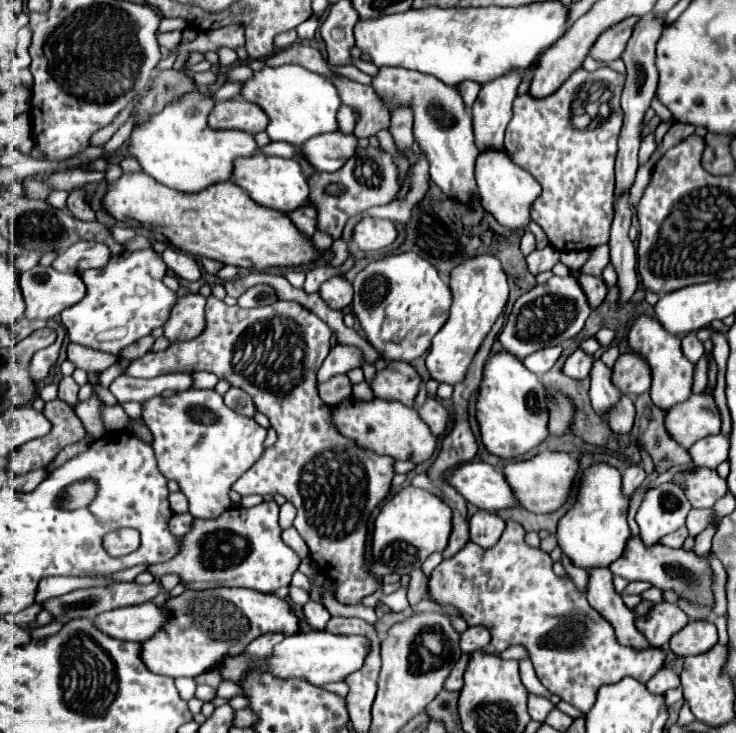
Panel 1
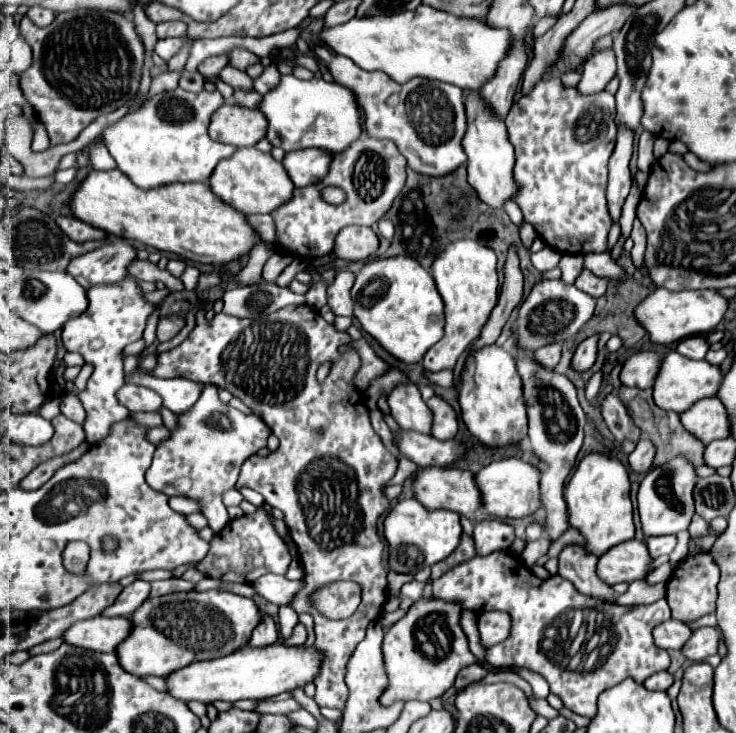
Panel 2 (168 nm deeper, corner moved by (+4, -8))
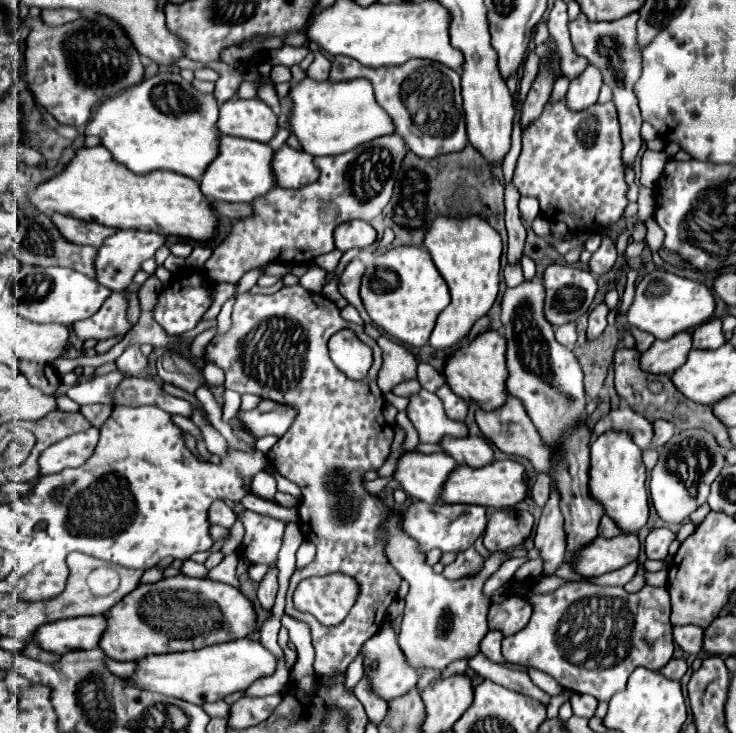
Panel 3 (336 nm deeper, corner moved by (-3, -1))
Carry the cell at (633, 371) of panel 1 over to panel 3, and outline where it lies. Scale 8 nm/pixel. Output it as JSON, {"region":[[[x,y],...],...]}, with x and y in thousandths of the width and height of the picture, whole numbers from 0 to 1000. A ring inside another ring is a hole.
{"region":[[[924,452],[924,457],[913,457],[910,462],[891,462],[880,479],[875,479],[875,506],[886,509],[916,509],[940,479],[940,457],[938,452]]]}

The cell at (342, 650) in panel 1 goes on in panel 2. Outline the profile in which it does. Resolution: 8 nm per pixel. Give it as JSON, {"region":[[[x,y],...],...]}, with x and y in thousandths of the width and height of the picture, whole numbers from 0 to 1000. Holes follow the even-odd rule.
{"region":[[[371,879],[360,884],[333,881],[306,898],[262,903],[262,909],[254,909],[251,914],[232,920],[227,925],[227,936],[230,936],[230,947],[246,952],[249,958],[270,955],[276,960],[284,960],[292,955],[308,955],[308,958],[319,958],[330,952],[357,955],[365,950],[395,944],[401,939],[414,939],[420,930],[431,925],[439,903],[442,903],[442,892],[428,881],[420,884],[387,881],[387,879]]]}

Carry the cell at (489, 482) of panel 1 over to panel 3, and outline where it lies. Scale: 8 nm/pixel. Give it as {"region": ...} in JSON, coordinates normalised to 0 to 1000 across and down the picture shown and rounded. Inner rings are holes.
{"region":[[[557,615],[541,626],[533,653],[541,656],[541,662],[563,681],[598,686],[598,670],[617,637],[620,629],[611,621],[579,621],[571,615]]]}

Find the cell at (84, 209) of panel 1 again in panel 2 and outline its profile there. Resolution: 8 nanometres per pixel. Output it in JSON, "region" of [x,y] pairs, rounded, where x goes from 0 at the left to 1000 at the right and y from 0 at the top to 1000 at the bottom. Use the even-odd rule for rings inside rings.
{"region":[[[77,295],[77,306],[83,308],[83,314],[88,314],[88,319],[94,319],[94,325],[99,325],[102,330],[115,330],[115,327],[137,327],[143,325],[143,317],[121,308],[110,300],[105,300],[102,295]]]}

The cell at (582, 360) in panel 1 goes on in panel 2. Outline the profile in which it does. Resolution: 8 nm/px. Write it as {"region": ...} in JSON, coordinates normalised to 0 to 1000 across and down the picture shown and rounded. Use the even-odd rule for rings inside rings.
{"region":[[[803,458],[784,472],[776,491],[776,502],[789,510],[808,497],[808,488],[811,488],[811,458]]]}

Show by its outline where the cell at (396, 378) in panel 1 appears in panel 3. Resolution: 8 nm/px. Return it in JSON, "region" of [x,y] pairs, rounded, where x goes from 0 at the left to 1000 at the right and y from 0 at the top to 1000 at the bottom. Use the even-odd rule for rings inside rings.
{"region":[[[571,533],[557,542],[554,569],[563,577],[573,604],[598,604],[603,596],[633,596],[636,583],[603,563],[598,544],[590,536]]]}

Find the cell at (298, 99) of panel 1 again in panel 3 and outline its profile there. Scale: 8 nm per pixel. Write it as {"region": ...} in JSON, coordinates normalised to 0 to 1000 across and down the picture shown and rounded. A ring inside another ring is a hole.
{"region":[[[416,105],[397,119],[394,132],[399,141],[394,154],[397,181],[408,190],[413,206],[421,211],[462,211],[511,187],[535,181],[535,168],[511,141],[500,108],[481,108],[473,113],[432,113]]]}

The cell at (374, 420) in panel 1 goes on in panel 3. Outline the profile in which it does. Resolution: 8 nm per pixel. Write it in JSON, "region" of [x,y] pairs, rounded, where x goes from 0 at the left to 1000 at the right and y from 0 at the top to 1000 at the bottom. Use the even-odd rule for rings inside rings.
{"region":[[[620,596],[620,599],[603,599],[598,604],[603,615],[620,626],[622,634],[636,637],[658,637],[668,632],[671,615],[660,604],[658,596]]]}

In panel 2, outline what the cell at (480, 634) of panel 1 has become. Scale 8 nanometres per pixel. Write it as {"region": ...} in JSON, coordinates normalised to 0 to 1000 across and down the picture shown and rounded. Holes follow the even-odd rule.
{"region":[[[678,832],[656,835],[651,840],[651,870],[656,884],[664,884],[686,873],[692,868],[692,859],[694,859],[694,843]]]}

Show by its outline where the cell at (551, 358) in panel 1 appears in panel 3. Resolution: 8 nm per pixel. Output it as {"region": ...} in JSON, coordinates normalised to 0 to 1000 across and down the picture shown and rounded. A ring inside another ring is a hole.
{"region":[[[766,441],[755,446],[755,465],[764,468],[766,473],[777,476],[783,468],[783,441]]]}

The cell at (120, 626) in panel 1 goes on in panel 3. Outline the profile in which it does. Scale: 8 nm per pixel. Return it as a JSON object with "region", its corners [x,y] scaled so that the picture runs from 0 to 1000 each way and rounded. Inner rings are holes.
{"region":[[[109,842],[84,844],[82,850],[63,850],[46,864],[46,874],[68,891],[87,894],[92,888],[117,888],[133,883],[141,864],[141,842]]]}

